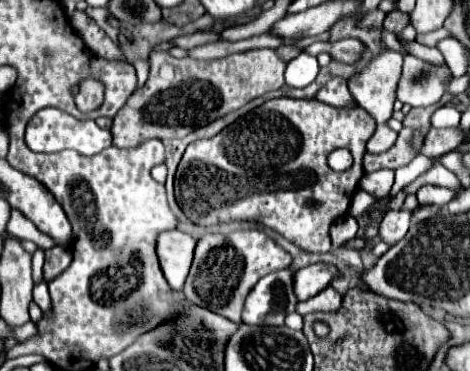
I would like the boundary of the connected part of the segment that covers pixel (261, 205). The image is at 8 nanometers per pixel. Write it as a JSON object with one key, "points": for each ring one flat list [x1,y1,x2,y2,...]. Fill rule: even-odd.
{"points":[[277,97,255,107,243,119,225,127,211,139,193,141,175,173,175,199,181,211,197,225,215,225,227,221,255,221,275,231,297,247,313,253,331,251,331,223,349,211,351,195,363,179,363,157,367,141,375,133,373,117,361,109,337,109,317,99],[337,147,347,147,353,155,353,167,337,173,327,165,327,155]]}

